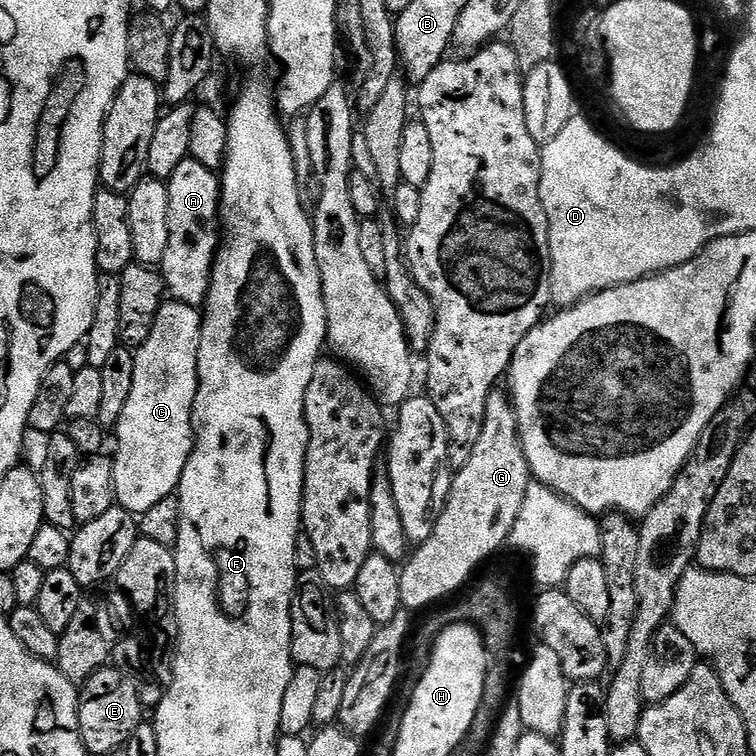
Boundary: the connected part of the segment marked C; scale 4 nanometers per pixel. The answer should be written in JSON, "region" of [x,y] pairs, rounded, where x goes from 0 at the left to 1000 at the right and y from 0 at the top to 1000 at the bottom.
{"region":[[[224,396],[206,411],[198,447],[193,447],[193,452],[179,462],[172,526],[167,526],[167,542],[161,542],[161,553],[156,553],[151,567],[153,603],[148,616],[153,667],[176,680],[198,675],[198,669],[214,664],[214,659],[229,655],[237,647],[246,611],[254,599],[254,538],[262,512],[266,422],[265,407],[253,407]]]}

